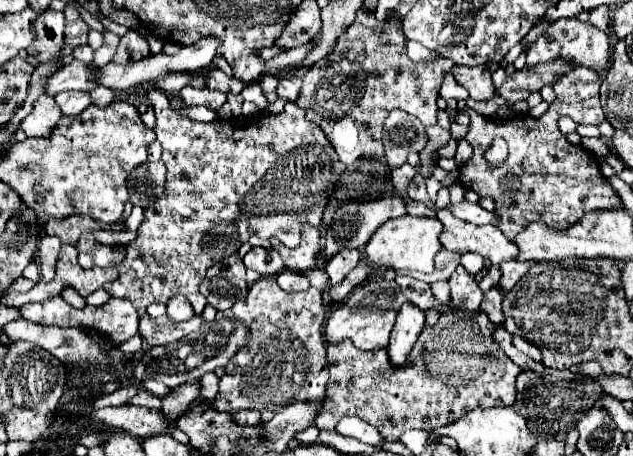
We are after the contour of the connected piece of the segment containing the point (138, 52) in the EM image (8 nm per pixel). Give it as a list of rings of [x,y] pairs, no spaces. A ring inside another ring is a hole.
[[[128,31],[122,39],[120,39],[122,45],[128,45],[128,57],[126,57],[126,63],[130,61],[138,61],[138,59],[144,59],[150,55],[150,47],[148,47],[148,41],[138,33],[138,31]]]

